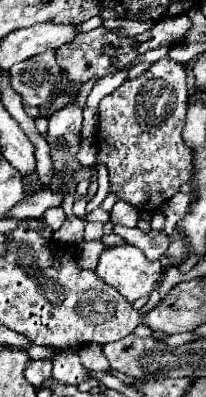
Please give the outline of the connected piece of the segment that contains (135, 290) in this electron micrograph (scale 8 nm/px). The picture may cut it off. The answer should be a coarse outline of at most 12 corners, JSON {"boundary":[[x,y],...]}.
{"boundary":[[133,245],[107,247],[95,271],[127,301],[149,295],[163,265]]}

